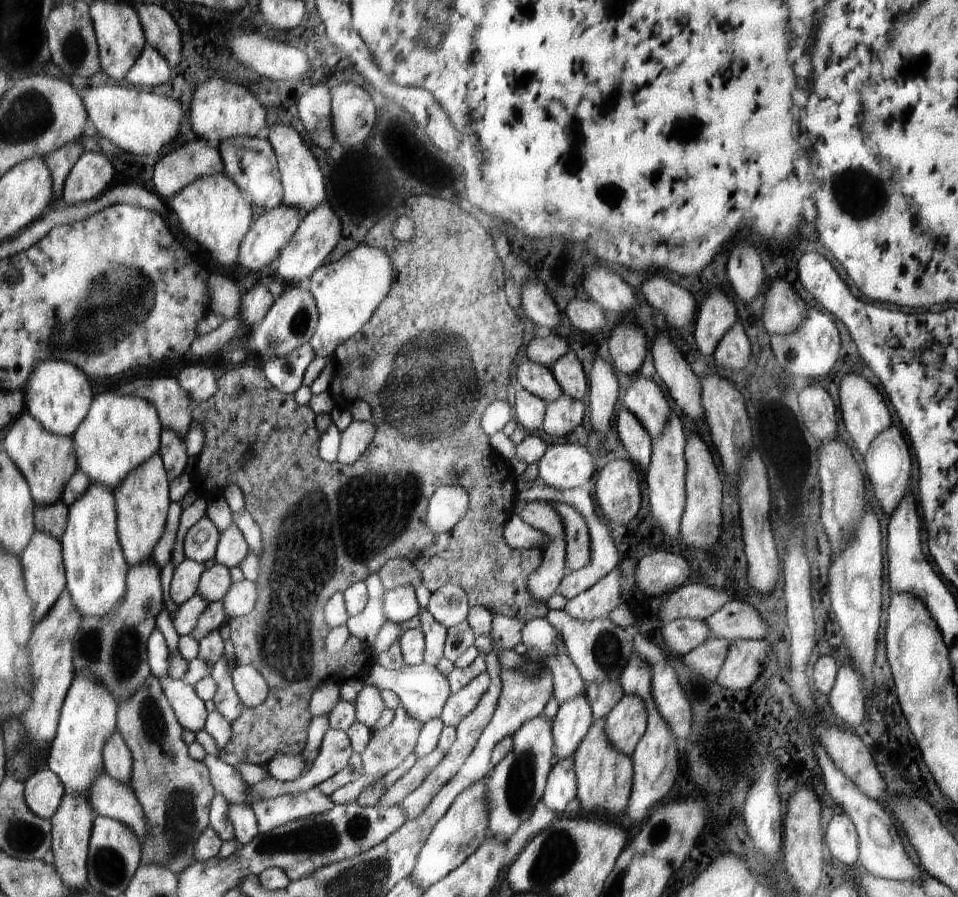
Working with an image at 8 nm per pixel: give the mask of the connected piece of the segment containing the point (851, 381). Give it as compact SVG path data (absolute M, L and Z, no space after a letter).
M846 374L840 384L840 404L846 432L854 440L860 454L866 454L870 443L882 430L892 425L890 412L884 404L882 394L864 378L858 374Z

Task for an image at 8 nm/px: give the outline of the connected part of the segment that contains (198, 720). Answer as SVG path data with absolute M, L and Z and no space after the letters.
M170 676L162 677L160 680L184 728L195 733L206 730L211 713L206 708L205 700L200 698L195 685L176 681Z

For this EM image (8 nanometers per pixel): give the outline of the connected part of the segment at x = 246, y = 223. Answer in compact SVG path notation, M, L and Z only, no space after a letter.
M227 173L213 174L207 177L199 178L195 183L188 185L182 193L178 193L169 202L173 210L176 212L179 218L179 222L184 228L188 230L188 234L202 242L206 248L210 248L214 252L214 256L227 266L233 266L236 264L236 258L238 258L238 248L241 248L240 242L243 242L243 238L247 236L247 233L251 230L253 224L252 208L250 204L242 198L242 192L238 190L238 183L230 177Z

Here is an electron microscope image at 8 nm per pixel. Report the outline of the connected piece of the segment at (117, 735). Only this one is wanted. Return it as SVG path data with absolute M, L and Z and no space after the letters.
M118 730L108 739L104 749L104 762L107 771L127 785L133 786L135 758L122 731Z

